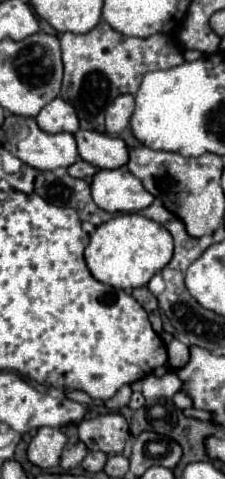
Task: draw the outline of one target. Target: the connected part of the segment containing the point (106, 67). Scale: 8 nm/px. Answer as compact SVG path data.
M100 21L96 29L74 35L62 33L58 35L62 45L62 63L64 63L64 81L62 81L62 99L66 99L76 111L82 129L104 131L104 109L112 103L116 95L130 93L134 95L142 83L142 77L156 69L170 69L184 63L182 51L174 41L172 53L172 37L166 33L156 33L146 39L126 37L114 31L108 23Z

